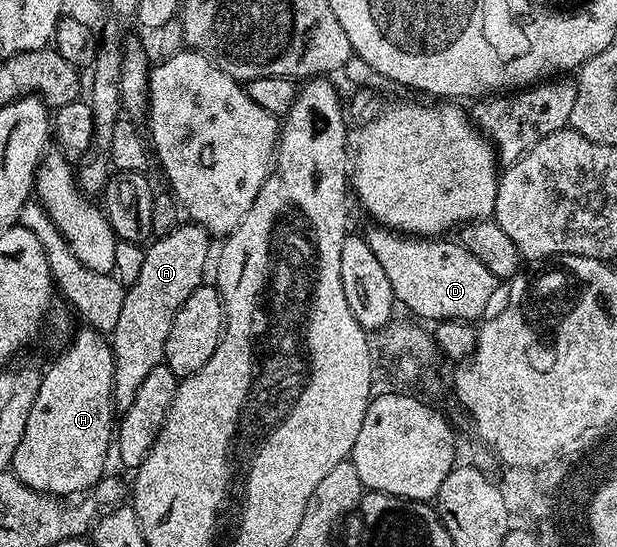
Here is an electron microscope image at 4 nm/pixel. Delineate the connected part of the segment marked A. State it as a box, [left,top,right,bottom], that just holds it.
[112,224,212,412]

